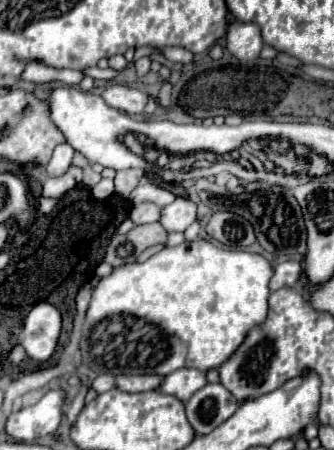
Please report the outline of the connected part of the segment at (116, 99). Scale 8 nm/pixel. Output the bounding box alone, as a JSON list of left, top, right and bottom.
[102,85,146,115]

